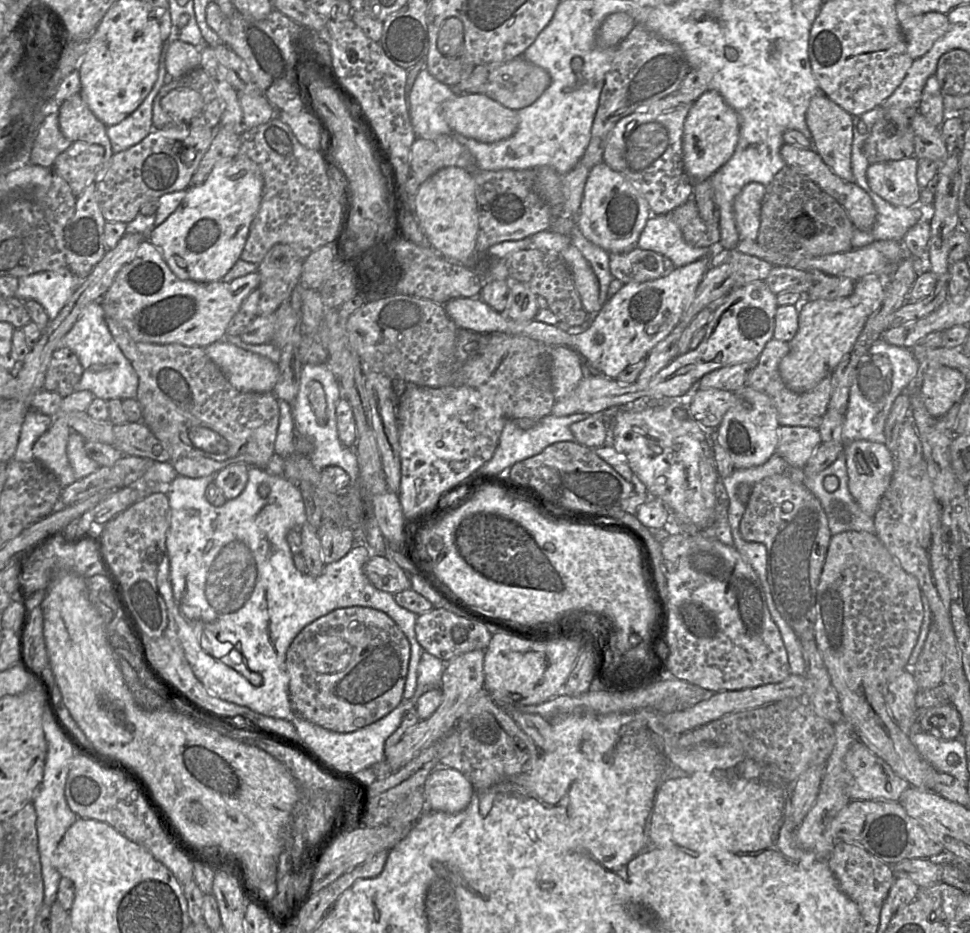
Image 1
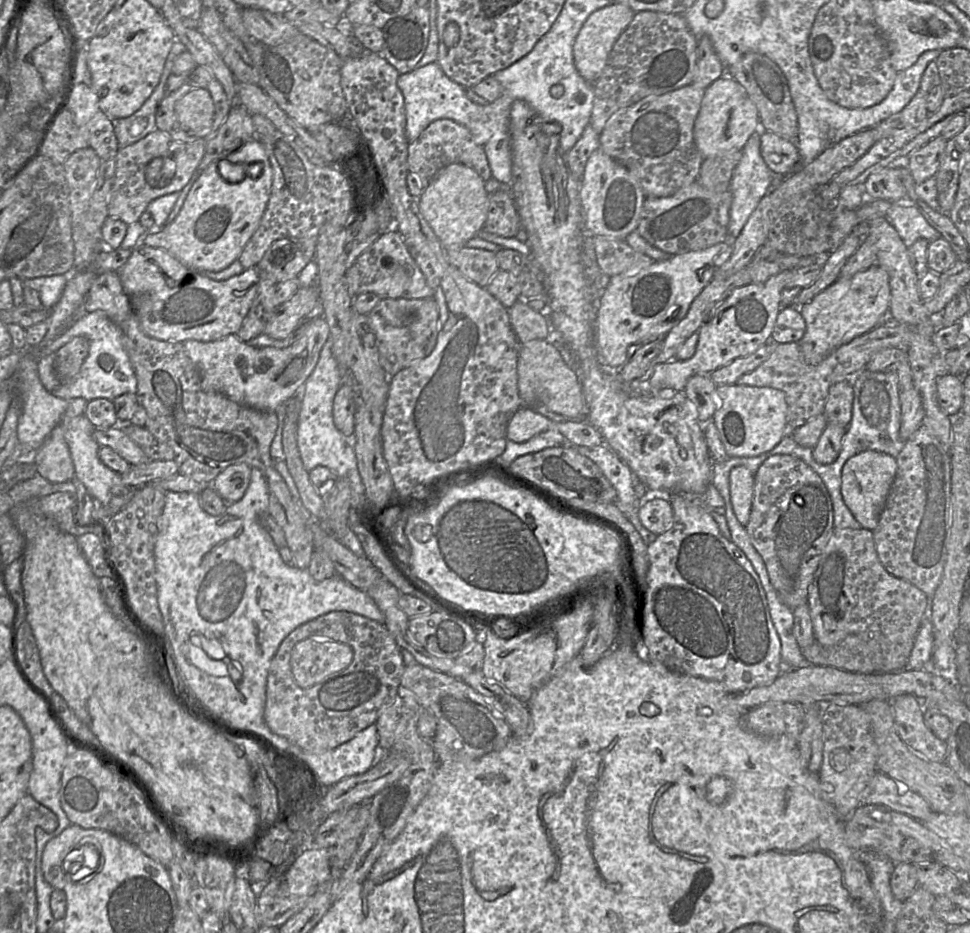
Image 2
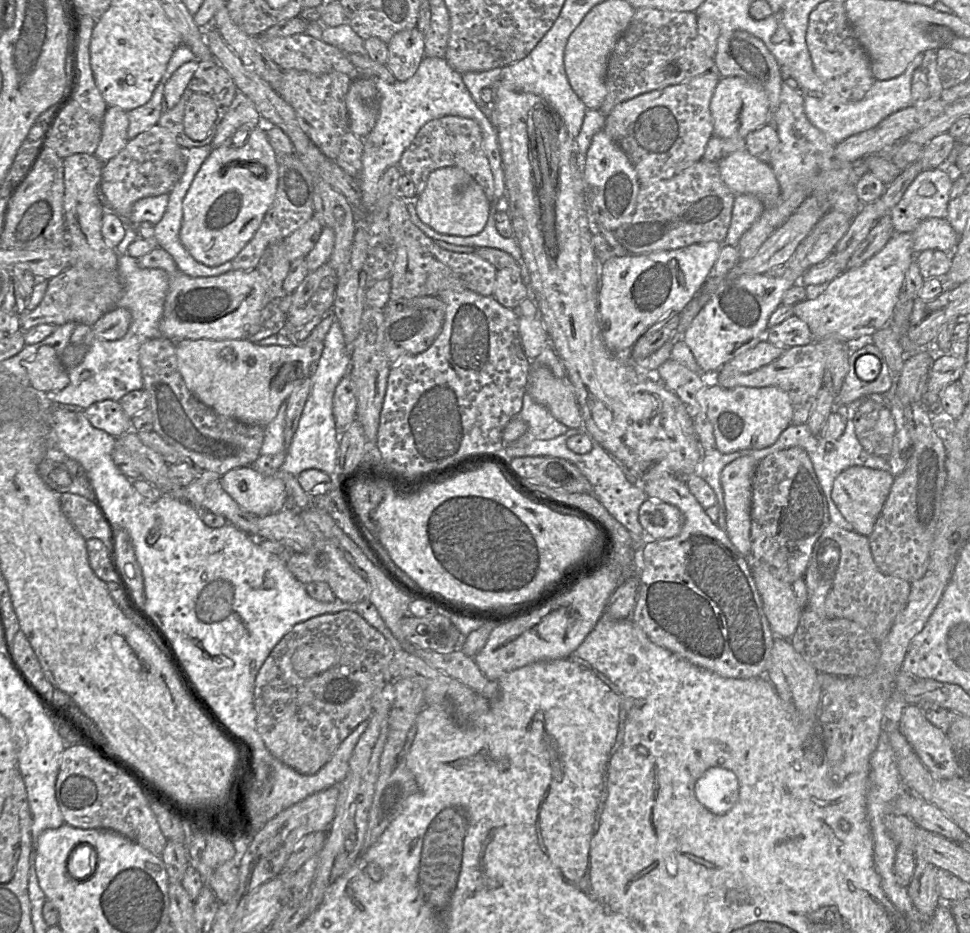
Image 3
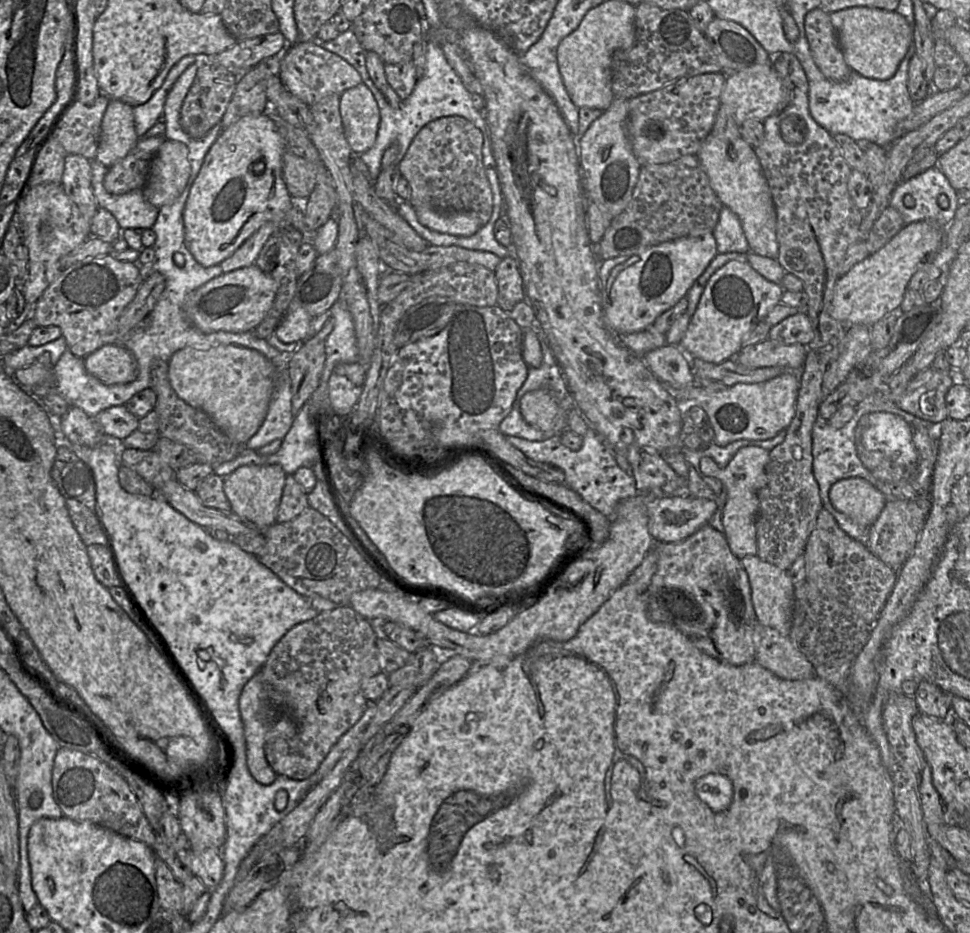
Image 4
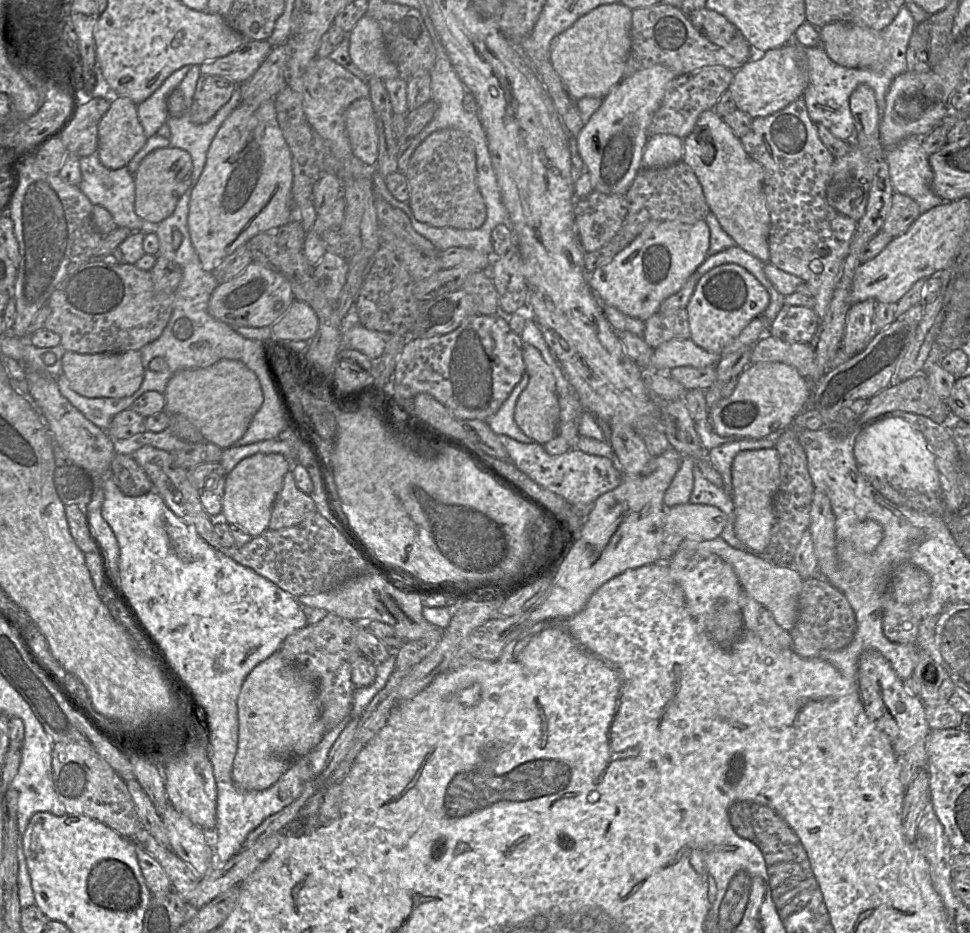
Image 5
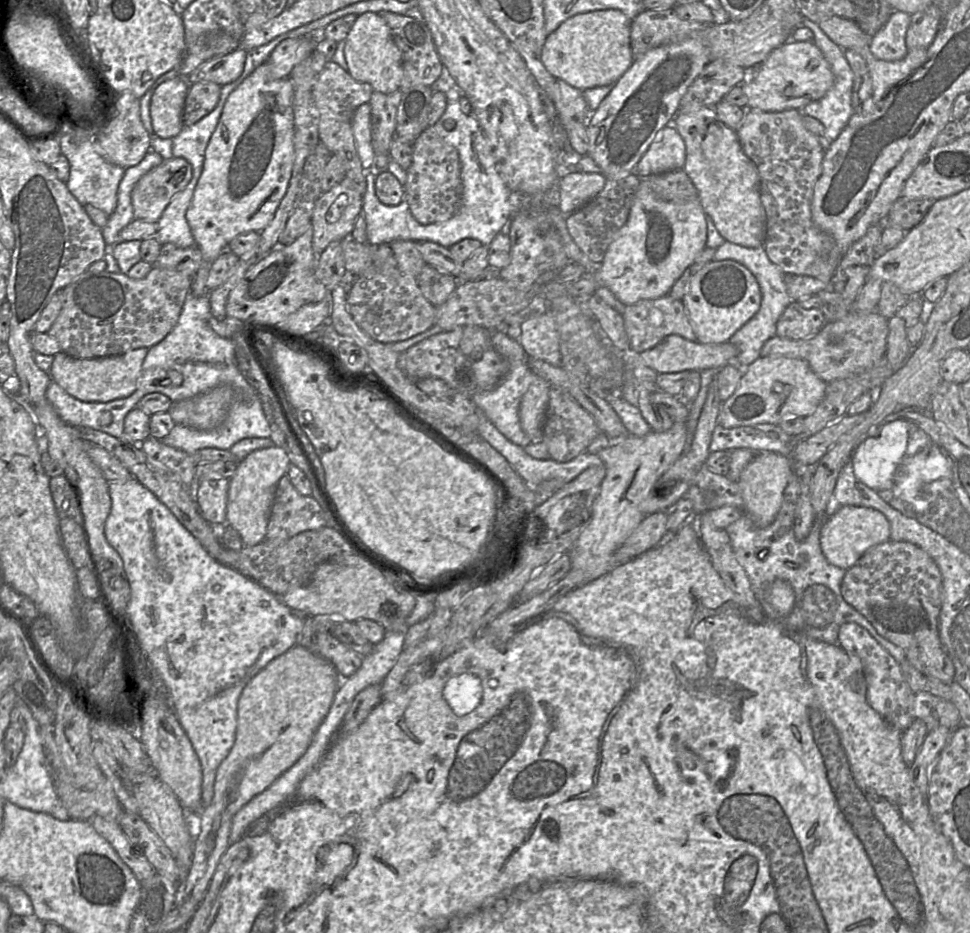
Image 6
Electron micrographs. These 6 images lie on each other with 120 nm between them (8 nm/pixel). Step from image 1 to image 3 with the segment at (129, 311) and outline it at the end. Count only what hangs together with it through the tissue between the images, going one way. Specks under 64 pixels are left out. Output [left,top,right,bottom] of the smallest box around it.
[138,247,265,342]

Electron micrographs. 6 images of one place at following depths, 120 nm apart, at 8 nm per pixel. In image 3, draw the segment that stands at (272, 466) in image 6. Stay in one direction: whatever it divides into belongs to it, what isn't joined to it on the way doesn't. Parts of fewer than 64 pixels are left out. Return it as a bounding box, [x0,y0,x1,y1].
[220,466,289,517]

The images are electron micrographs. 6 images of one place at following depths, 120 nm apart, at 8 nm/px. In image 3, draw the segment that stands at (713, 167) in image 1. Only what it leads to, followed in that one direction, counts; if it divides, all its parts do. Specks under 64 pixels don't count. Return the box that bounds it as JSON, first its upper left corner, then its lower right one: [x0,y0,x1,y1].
[710,77,770,138]

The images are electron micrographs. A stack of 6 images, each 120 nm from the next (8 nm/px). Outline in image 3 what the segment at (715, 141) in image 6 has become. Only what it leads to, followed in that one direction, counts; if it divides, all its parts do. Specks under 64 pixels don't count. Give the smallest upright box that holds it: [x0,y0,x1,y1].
[717,149,780,207]

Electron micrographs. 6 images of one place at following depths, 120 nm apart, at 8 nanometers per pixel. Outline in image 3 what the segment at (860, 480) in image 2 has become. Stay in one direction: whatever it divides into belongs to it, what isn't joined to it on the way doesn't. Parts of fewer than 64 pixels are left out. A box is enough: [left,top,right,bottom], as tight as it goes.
[831,466,894,536]

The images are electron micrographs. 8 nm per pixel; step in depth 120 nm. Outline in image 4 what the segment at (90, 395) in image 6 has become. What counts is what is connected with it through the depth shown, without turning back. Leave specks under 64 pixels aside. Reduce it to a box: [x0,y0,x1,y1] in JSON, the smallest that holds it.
[83,345,139,385]

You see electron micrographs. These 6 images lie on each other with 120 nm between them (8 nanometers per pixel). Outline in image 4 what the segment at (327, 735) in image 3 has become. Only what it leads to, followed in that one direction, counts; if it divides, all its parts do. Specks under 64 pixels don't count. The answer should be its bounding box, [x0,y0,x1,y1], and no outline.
[260,606,383,780]

